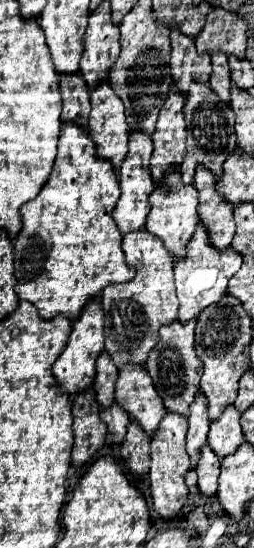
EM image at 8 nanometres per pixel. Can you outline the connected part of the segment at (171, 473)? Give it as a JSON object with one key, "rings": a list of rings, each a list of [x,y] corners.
{"rings":[[[167,412],[161,420],[157,432],[151,438],[151,470],[149,470],[149,488],[153,496],[153,508],[161,518],[173,518],[179,514],[183,504],[187,502],[187,486],[185,472],[191,468],[189,454],[185,450],[185,434],[187,434],[187,418],[177,412]]]}

